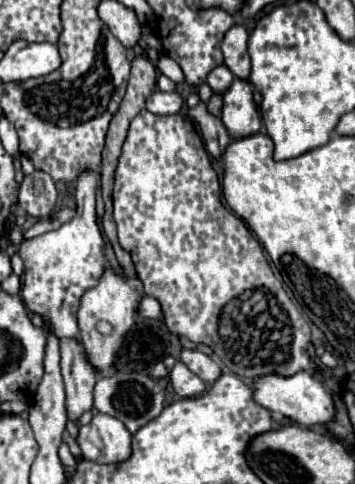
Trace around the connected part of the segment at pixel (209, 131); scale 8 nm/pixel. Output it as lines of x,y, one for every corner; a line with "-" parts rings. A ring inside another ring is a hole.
199,101
199,105
191,111
191,117
197,125
197,129
201,131
201,137
205,141
207,151
215,157
221,159
221,153
225,151
225,147
231,143
231,137
223,125
223,121
215,115
211,115
207,111
207,105
203,101

